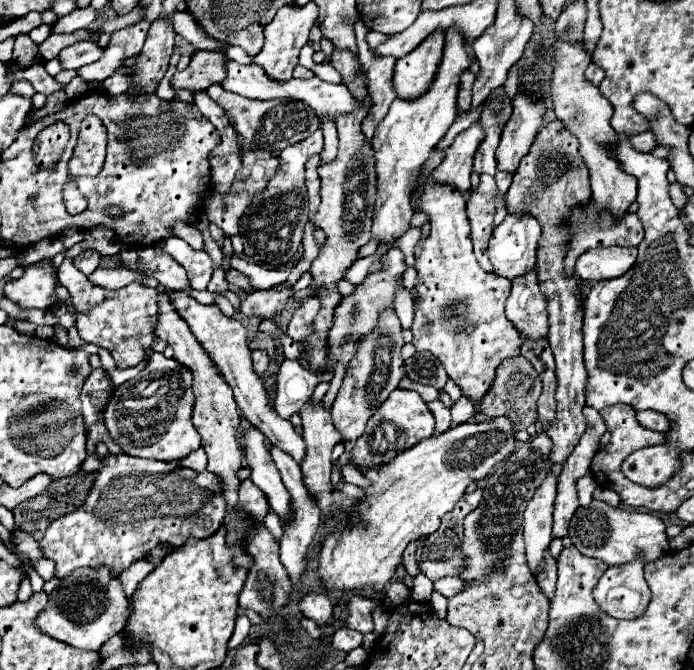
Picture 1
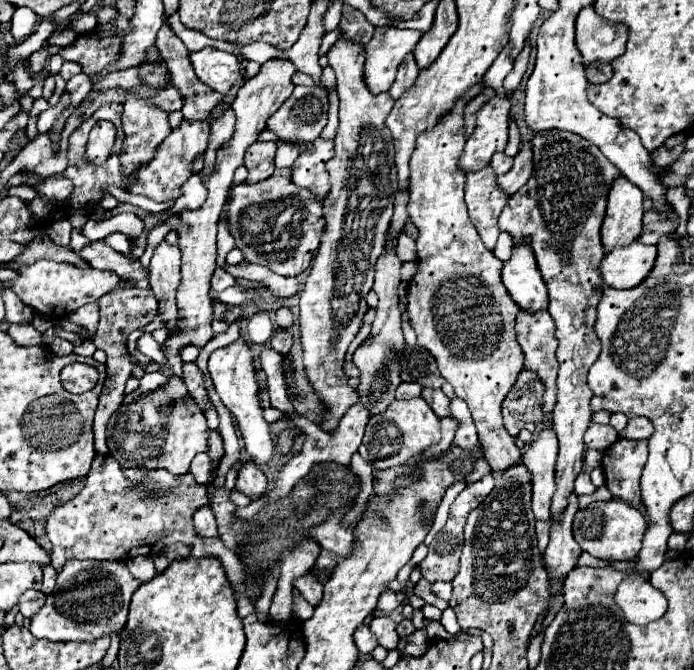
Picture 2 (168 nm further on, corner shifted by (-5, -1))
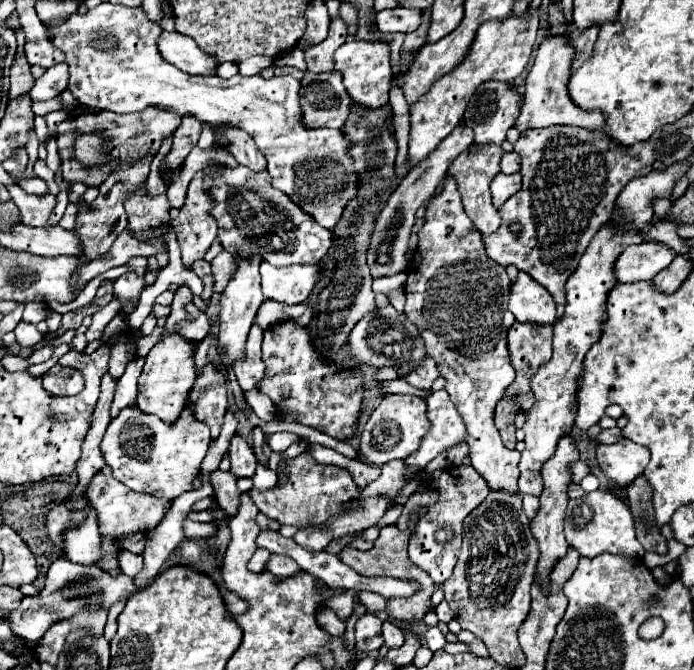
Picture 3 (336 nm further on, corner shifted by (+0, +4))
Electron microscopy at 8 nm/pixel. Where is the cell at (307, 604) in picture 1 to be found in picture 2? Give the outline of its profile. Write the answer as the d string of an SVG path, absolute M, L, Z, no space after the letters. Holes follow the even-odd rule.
M305 575L305 577L299 577L295 581L295 589L299 589L299 593L315 607L319 605L321 597L323 597L323 583L319 583L313 575Z

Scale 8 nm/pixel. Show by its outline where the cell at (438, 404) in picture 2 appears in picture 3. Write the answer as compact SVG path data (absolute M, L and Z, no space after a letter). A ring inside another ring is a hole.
M426 354L426 360L422 360L422 364L418 364L418 368L414 368L414 372L410 372L406 376L406 382L416 386L416 388L422 388L422 390L430 390L432 382L438 378L438 368L434 364L434 360Z

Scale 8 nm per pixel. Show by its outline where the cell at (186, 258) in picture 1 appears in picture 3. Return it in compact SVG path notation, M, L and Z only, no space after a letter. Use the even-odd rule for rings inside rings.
M262 262L260 276L264 286L264 298L282 304L302 304L312 294L320 272L320 264L294 264L286 268L276 268L268 262Z

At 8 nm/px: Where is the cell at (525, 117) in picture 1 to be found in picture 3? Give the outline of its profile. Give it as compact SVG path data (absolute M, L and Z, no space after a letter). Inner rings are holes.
M498 174L490 186L492 190L492 204L496 208L500 208L510 196L514 196L514 192L518 192L518 188L522 186L522 176L520 174Z

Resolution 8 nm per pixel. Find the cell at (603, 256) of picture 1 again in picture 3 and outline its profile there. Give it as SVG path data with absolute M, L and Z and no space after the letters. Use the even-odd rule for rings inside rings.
M642 242L628 246L622 256L616 260L616 278L618 282L648 282L662 268L672 264L674 250L660 242Z

